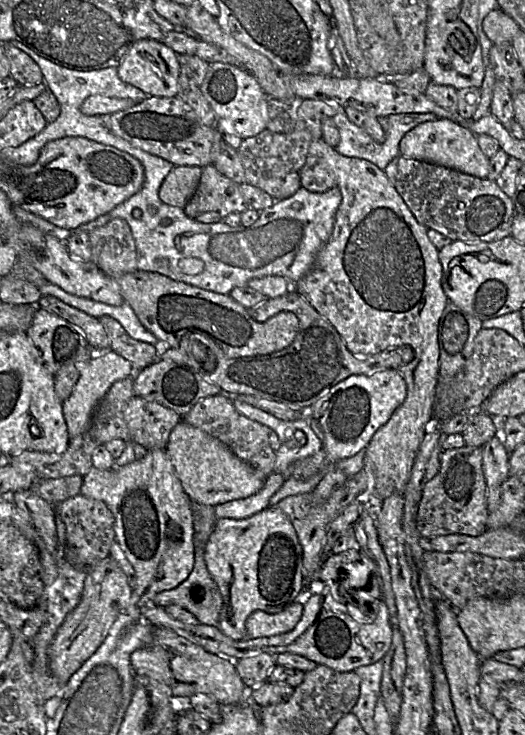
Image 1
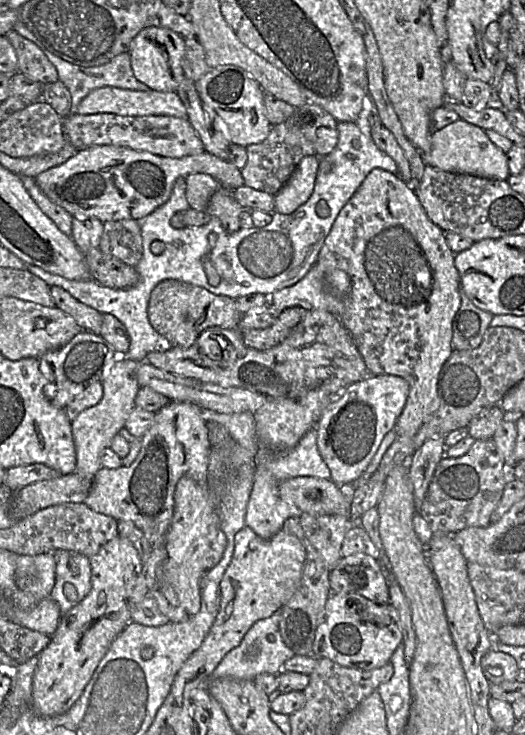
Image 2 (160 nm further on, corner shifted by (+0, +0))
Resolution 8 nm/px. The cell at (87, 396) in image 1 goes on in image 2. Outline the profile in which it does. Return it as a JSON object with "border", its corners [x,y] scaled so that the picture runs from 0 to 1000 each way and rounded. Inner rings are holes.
{"border":[[[225,486],[206,510],[192,520],[196,540],[190,547],[158,558],[135,571],[145,616],[145,642],[179,649],[196,635],[190,629],[192,615],[208,608],[213,596],[234,582],[257,554],[257,540],[267,527],[257,512],[265,494],[242,486]]]}

